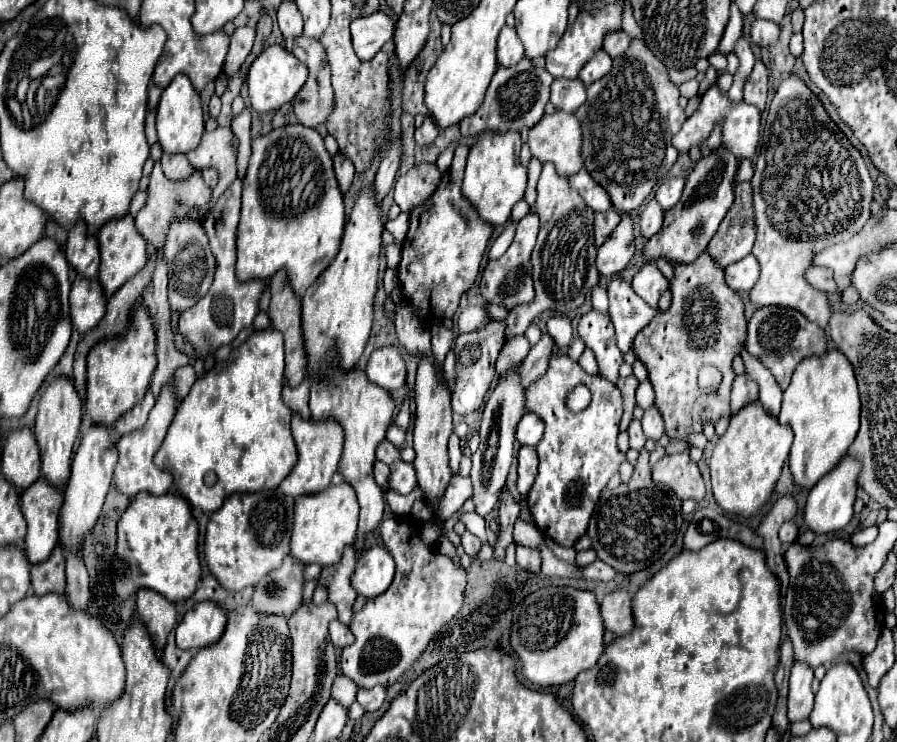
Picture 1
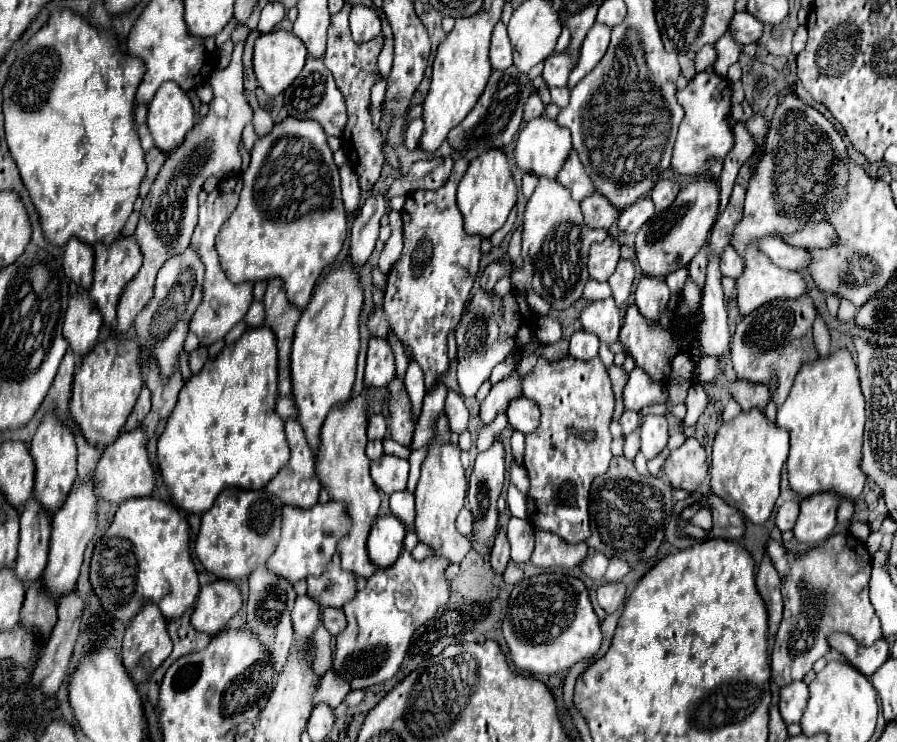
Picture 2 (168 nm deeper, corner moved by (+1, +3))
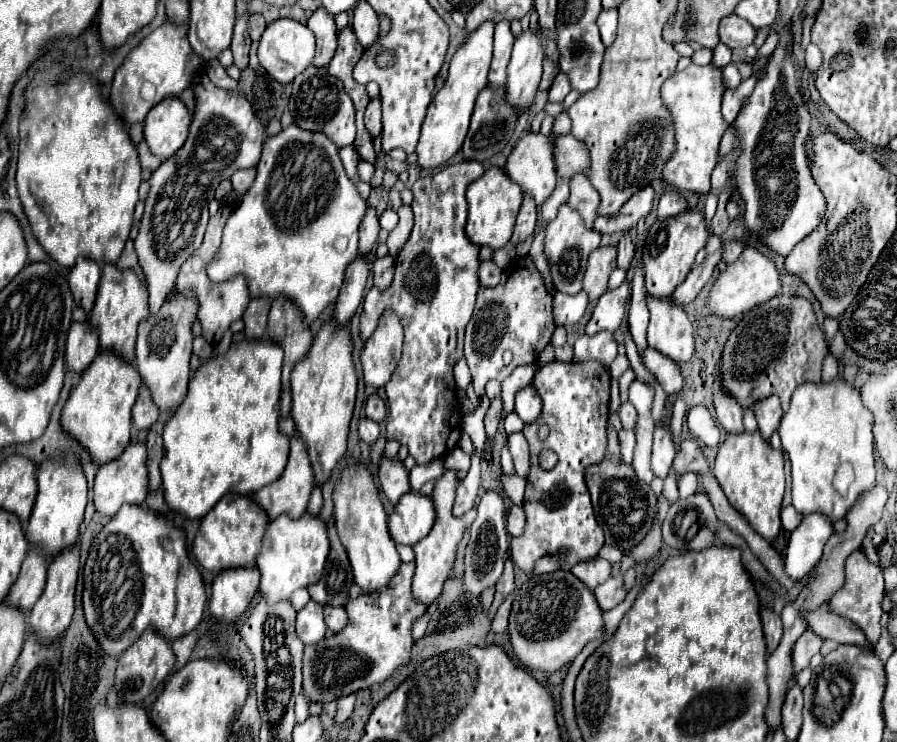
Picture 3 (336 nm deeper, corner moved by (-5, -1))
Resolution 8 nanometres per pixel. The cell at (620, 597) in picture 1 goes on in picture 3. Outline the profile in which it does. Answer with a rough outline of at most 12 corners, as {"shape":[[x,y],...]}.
{"shape":[[610,577],[594,589],[602,611],[626,599],[622,577]]}

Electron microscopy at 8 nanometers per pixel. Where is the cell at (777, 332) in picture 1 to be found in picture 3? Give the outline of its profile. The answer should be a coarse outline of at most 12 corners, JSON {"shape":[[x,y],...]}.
{"shape":[[812,303],[748,311],[722,355],[742,407],[820,381],[828,345]]}

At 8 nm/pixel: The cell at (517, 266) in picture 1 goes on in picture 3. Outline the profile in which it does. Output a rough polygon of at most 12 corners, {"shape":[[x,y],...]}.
{"shape":[[494,261],[480,263],[478,277],[484,287],[500,283],[502,269]]}

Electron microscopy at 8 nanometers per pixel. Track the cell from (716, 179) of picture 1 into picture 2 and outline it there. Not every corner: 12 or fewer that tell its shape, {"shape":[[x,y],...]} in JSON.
{"shape":[[710,177],[682,187],[636,235],[644,275],[666,277],[702,249],[718,213]]}

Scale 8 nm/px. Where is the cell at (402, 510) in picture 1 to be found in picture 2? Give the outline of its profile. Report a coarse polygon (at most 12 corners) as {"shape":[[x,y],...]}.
{"shape":[[428,446],[410,453],[408,489],[414,491]]}

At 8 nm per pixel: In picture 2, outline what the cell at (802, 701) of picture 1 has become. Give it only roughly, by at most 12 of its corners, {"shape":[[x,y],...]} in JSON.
{"shape":[[808,685],[780,687],[780,713],[786,725],[800,721]]}

